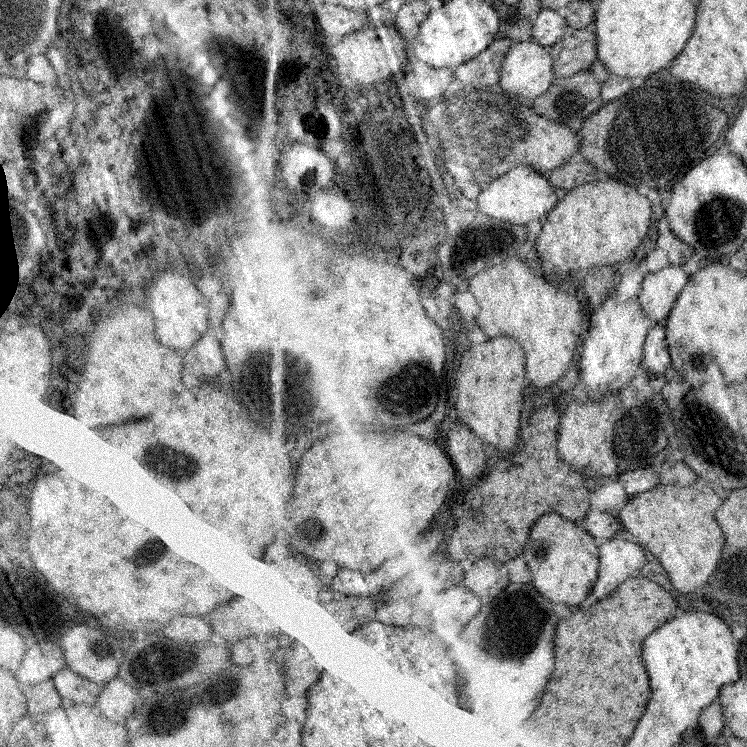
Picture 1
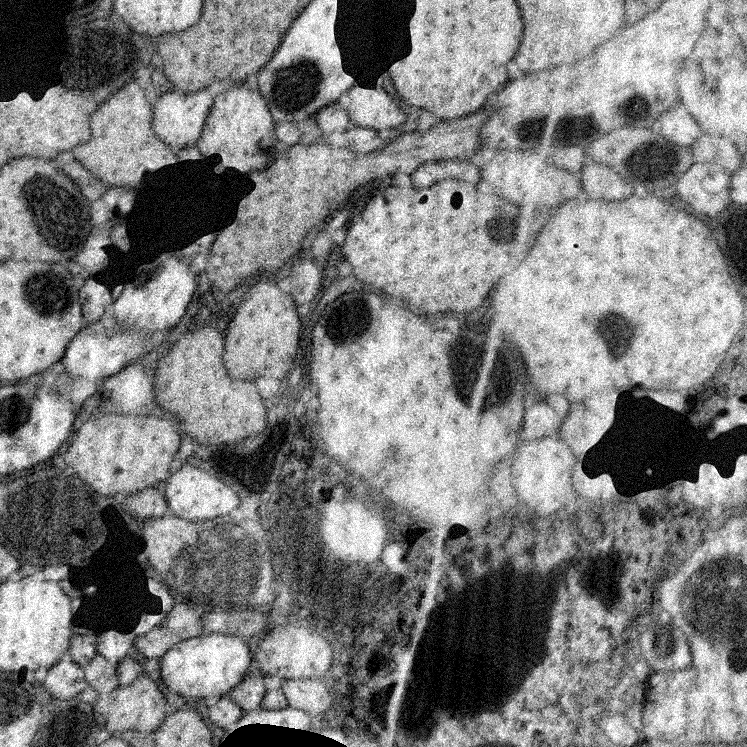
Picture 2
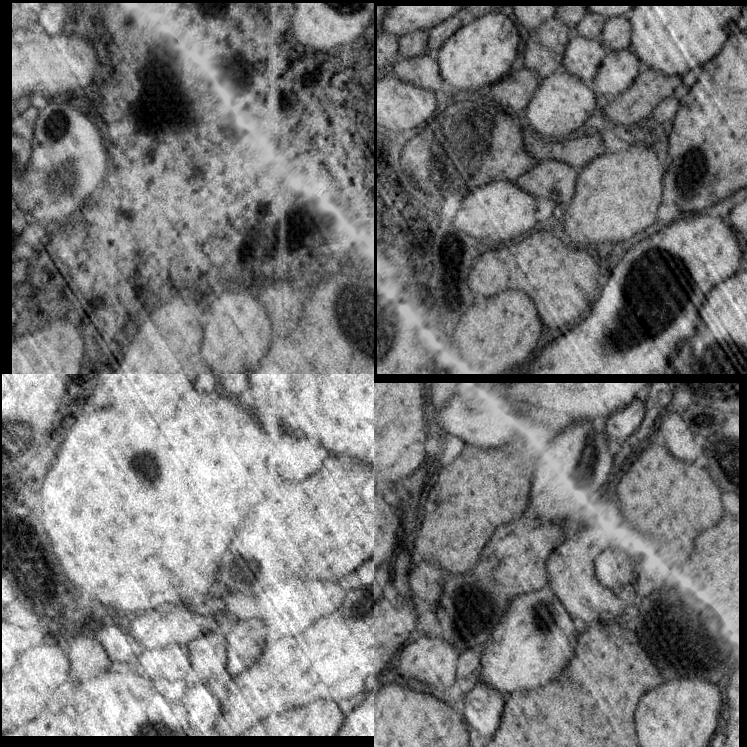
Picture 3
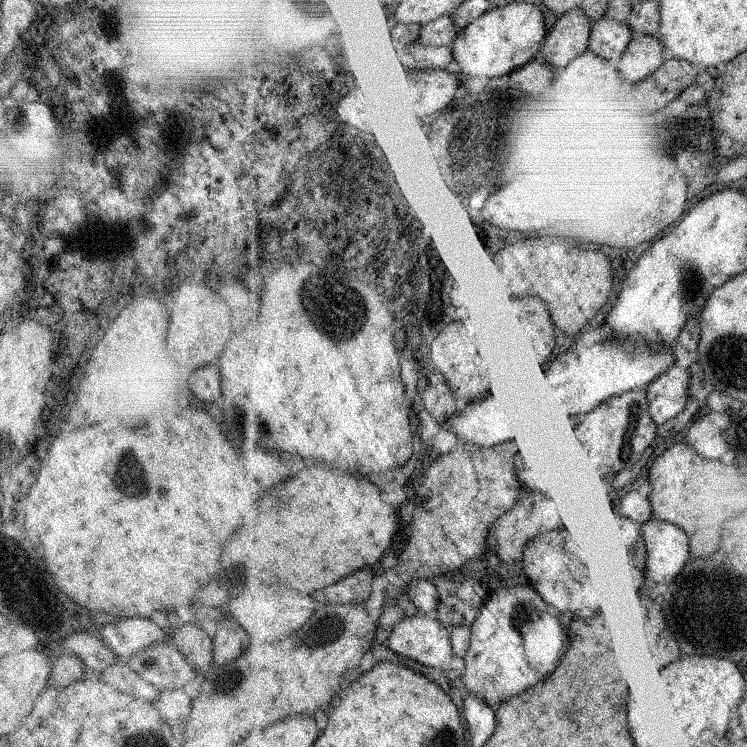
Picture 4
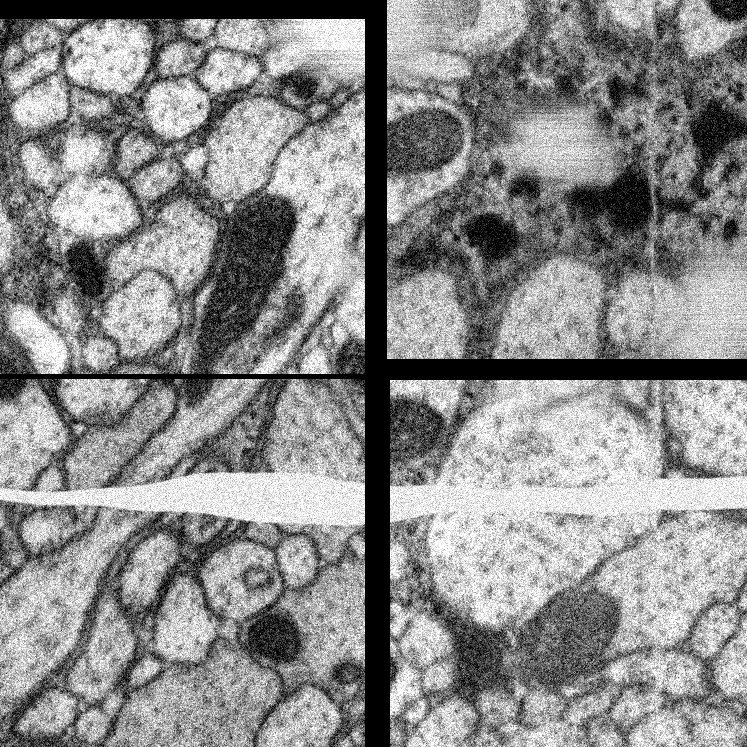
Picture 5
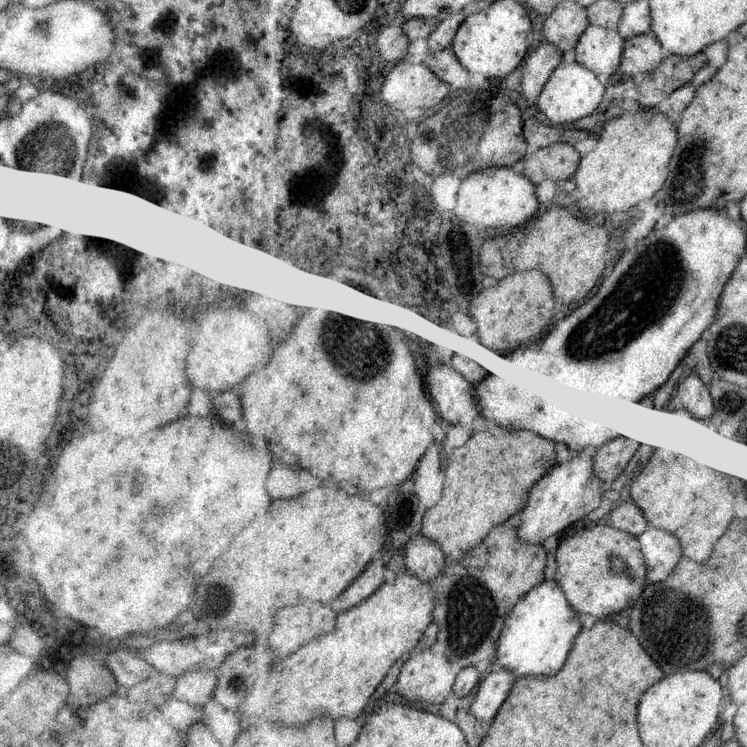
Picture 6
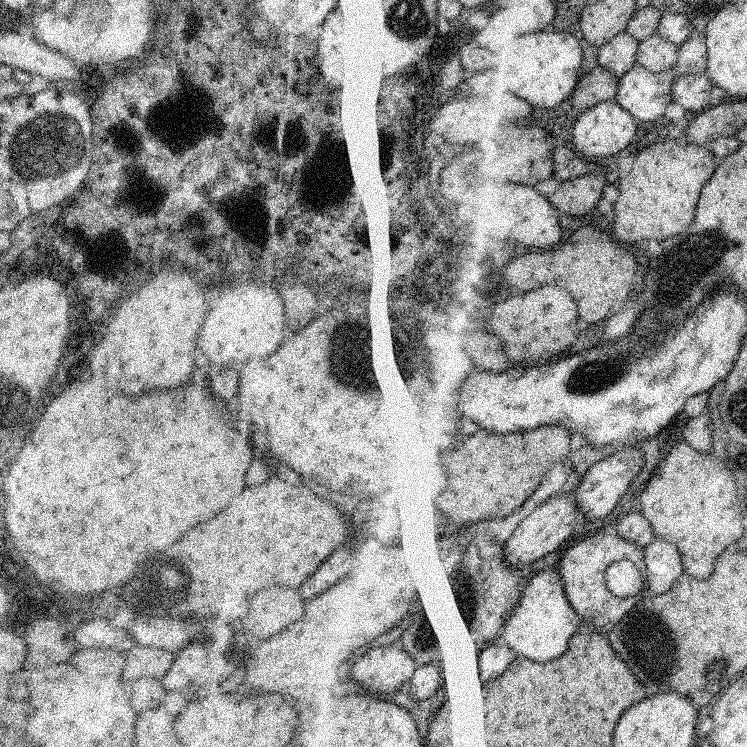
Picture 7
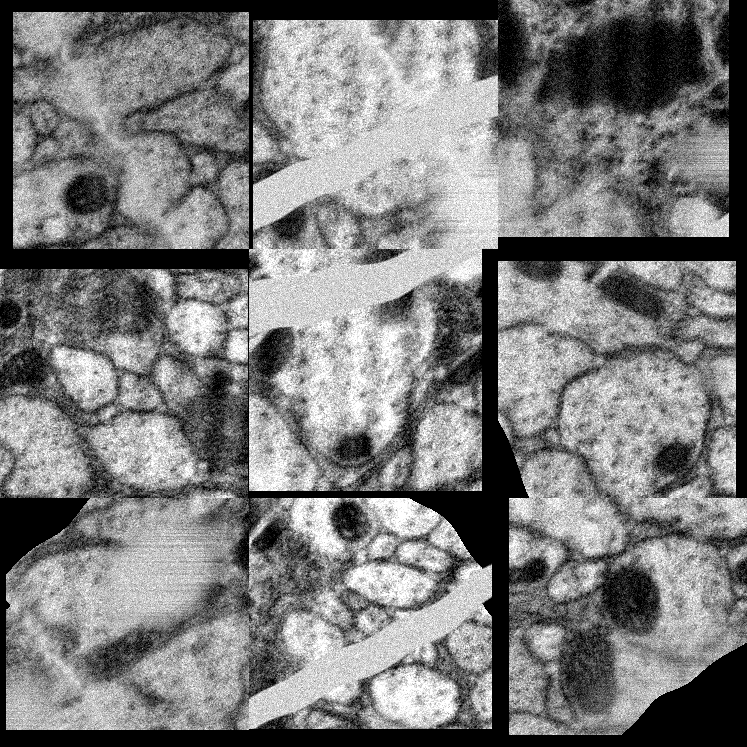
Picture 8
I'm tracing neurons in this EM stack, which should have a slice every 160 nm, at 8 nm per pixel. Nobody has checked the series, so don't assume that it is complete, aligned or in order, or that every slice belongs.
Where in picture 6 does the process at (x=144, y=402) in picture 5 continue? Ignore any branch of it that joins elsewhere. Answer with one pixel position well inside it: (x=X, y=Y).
(x=489, y=479)

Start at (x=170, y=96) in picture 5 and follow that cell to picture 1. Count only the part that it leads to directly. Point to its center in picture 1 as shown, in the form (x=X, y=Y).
(x=529, y=71)

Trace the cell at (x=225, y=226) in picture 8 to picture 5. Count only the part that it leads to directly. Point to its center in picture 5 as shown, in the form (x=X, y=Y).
(x=300, y=561)

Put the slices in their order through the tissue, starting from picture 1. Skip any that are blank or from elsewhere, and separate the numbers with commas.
1, 2, 8, 4, 3, 6, 7, 5

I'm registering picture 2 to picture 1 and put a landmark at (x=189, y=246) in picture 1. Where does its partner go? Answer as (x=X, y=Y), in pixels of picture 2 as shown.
(x=529, y=543)

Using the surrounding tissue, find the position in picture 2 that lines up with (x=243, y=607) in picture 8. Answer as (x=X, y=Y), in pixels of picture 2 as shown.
(x=596, y=510)

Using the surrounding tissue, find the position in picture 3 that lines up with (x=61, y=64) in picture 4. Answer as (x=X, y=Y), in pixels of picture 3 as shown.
(x=101, y=61)

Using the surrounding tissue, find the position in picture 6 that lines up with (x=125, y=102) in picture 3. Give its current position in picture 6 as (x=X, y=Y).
(x=115, y=79)

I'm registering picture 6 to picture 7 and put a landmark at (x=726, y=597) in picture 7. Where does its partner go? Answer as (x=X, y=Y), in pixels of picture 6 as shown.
(x=735, y=570)

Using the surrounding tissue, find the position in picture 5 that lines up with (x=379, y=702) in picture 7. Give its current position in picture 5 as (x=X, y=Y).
(x=49, y=735)

